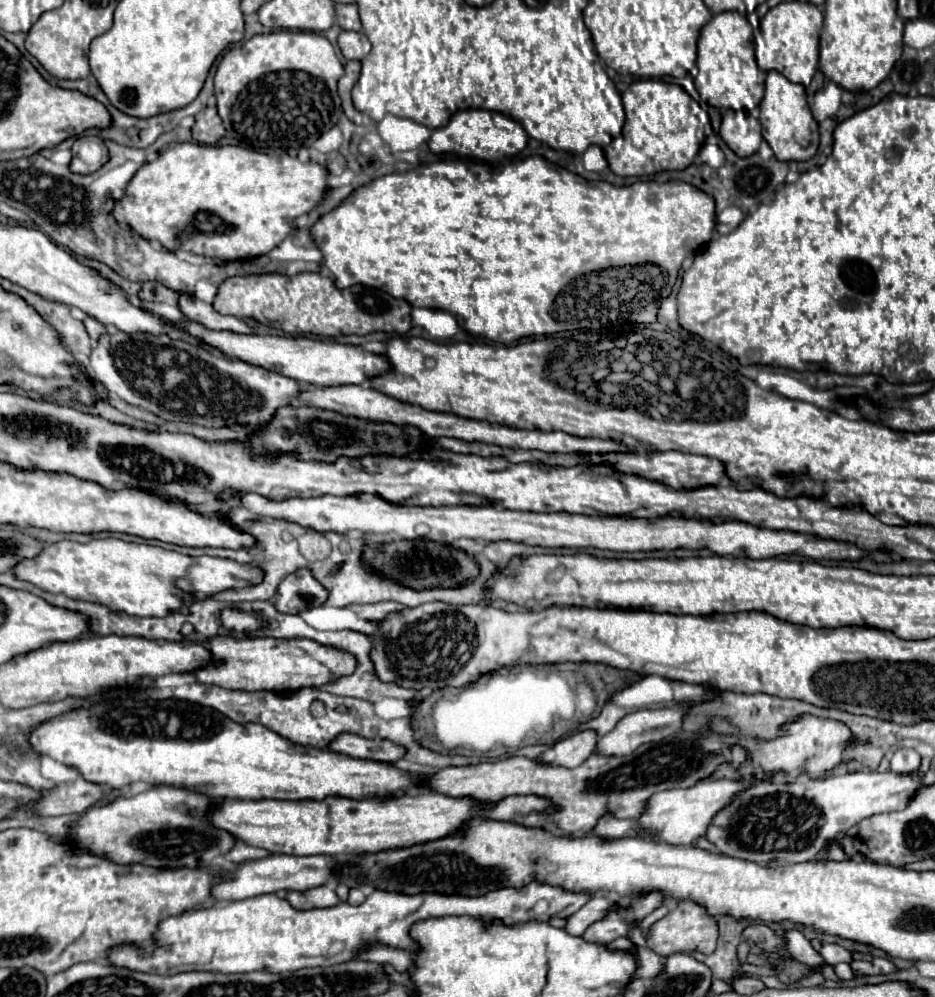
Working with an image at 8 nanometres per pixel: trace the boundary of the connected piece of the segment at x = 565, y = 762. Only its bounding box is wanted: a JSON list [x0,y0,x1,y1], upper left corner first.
[538,730,596,768]

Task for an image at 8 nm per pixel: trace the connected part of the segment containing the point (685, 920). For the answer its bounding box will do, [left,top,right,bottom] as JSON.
[648,900,718,958]

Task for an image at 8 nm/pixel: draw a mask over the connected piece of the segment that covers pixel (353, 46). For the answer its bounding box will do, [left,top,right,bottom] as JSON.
[338,30,370,60]

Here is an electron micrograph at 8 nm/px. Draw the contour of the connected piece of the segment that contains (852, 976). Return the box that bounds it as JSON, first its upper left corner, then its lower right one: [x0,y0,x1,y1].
[834,962,860,980]

